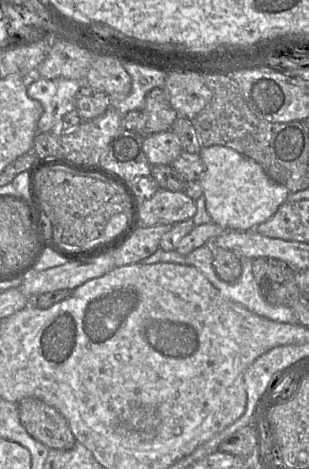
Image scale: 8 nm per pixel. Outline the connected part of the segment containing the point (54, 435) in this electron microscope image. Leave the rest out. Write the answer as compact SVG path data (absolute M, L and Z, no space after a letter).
M26 398L17 406L23 427L48 449L67 450L76 444L67 420L51 405L38 398Z

